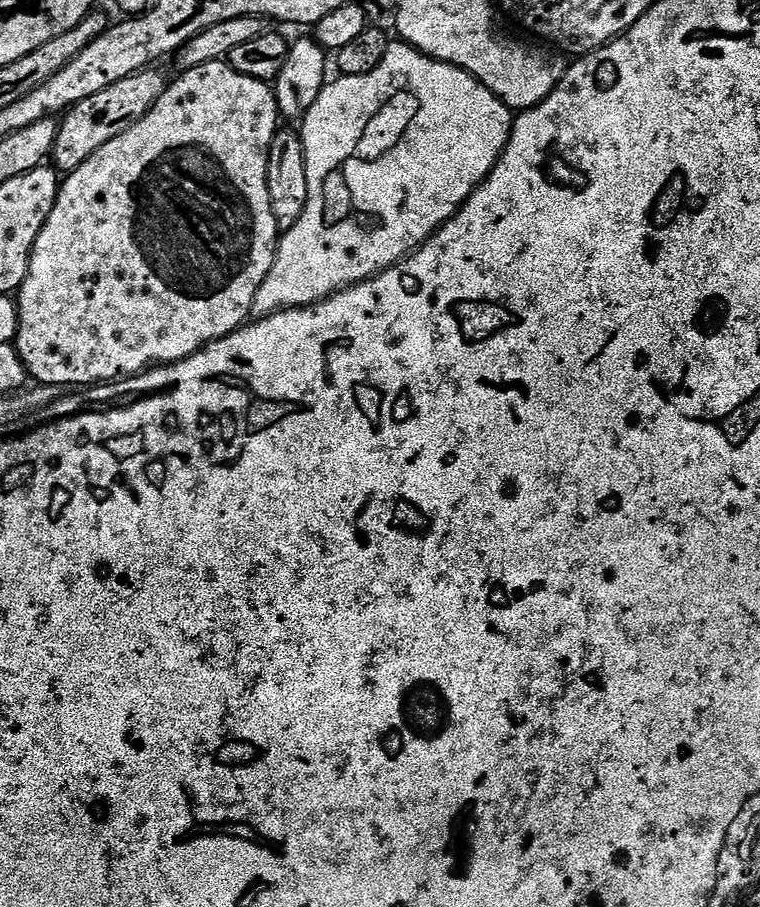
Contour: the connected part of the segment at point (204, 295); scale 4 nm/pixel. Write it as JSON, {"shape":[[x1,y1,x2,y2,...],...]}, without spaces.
{"shape":[[222,60,185,68,179,75,173,84,171,81,165,87,153,108,130,126,130,130,106,142,106,146,86,158,78,170,63,177,54,210,50,210,34,242,28,273,15,297,18,330,14,347,29,377,33,381,36,379,37,385,95,386,125,376,139,376,153,366,186,359,211,340,220,340,235,332,252,316,254,294,258,286,262,286,266,274,270,274,278,243,278,229,274,210,270,210,268,189,268,151,278,131,276,94,265,81,250,78]]}

